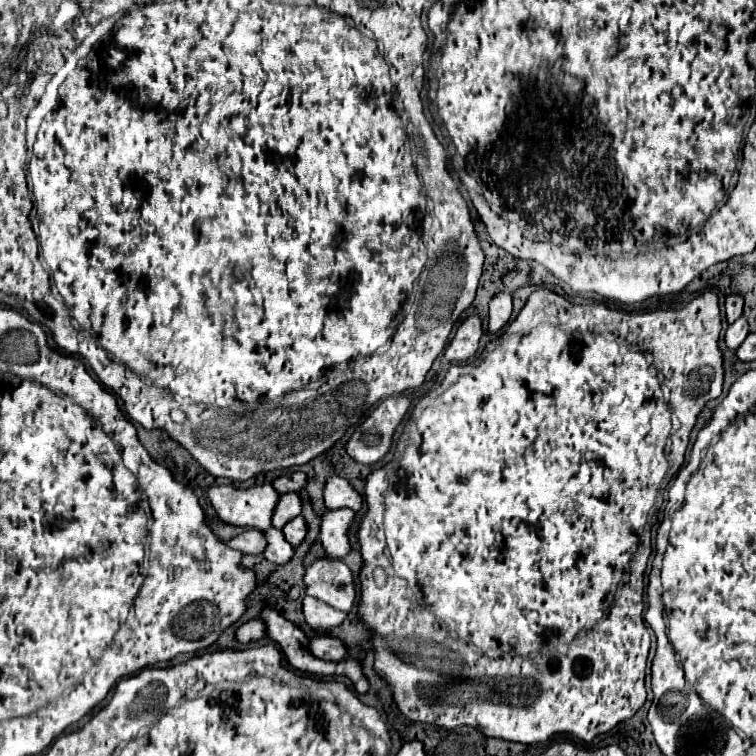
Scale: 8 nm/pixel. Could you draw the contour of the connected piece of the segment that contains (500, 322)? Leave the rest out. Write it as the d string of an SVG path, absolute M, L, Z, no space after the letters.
M496 293L490 301L490 317L488 317L488 329L492 333L498 333L504 329L512 315L512 295L510 293Z

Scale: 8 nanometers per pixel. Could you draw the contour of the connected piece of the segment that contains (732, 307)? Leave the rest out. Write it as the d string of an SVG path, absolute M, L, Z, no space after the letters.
M728 295L726 297L726 319L728 319L728 325L732 325L742 315L742 307L744 307L744 301L742 301L740 295Z

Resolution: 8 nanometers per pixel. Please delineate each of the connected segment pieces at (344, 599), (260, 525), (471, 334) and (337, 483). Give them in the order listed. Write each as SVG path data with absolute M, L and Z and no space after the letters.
M322 557L304 575L306 595L318 597L330 607L348 613L356 601L356 583L348 565L340 559Z
M270 483L246 489L234 485L212 485L208 497L222 521L266 531L272 527L270 517L274 515L280 493L274 491Z
M468 317L448 343L444 357L448 361L468 361L476 355L482 337L482 321L478 317Z
M328 477L326 487L324 487L324 503L328 509L350 507L354 511L360 511L364 497L352 487L350 481L342 477Z

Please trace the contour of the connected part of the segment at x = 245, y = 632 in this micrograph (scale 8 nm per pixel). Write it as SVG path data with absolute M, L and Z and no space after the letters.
M252 619L236 631L236 639L240 643L252 643L252 641L260 641L264 637L266 637L266 623L262 619Z

